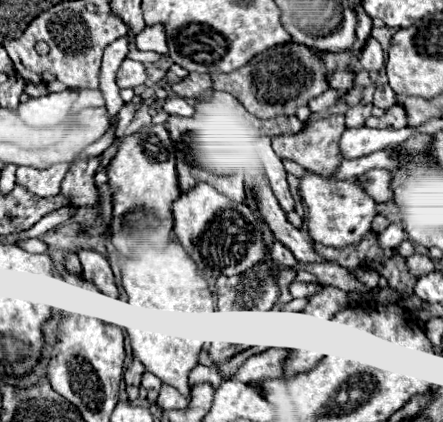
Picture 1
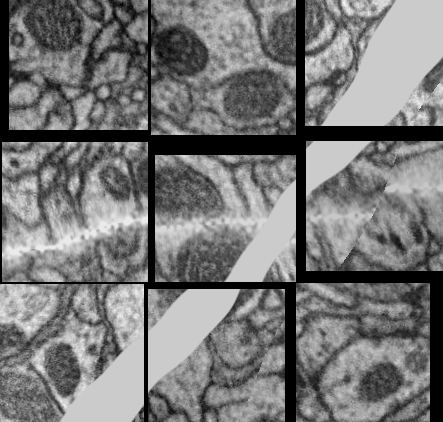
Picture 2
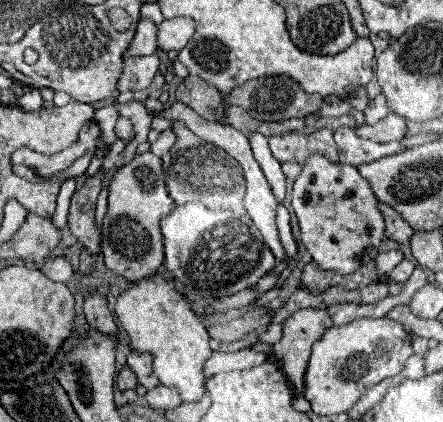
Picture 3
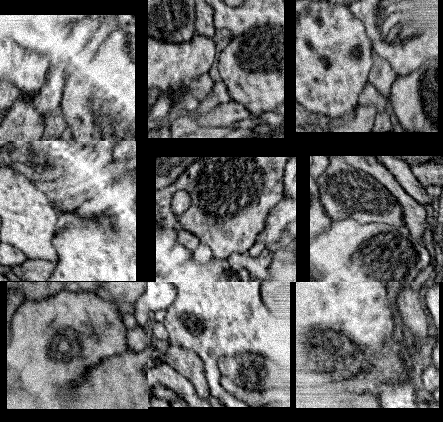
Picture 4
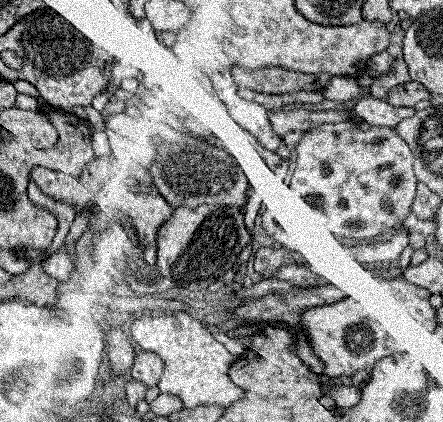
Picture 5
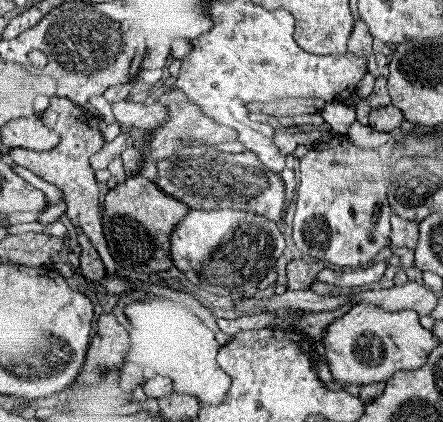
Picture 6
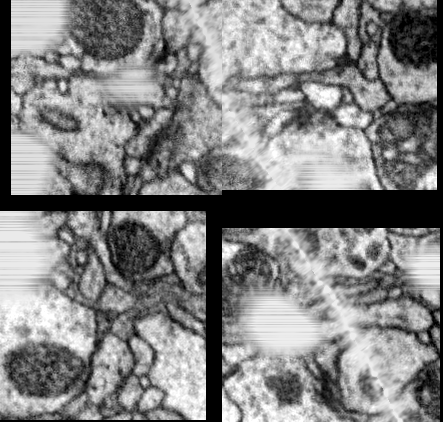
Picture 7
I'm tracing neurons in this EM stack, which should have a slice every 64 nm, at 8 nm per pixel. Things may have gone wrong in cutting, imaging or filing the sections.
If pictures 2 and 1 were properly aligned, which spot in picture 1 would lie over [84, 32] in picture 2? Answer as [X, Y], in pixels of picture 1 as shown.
[100, 40]

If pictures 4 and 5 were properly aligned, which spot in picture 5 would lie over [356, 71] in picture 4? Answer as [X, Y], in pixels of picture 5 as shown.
[393, 196]

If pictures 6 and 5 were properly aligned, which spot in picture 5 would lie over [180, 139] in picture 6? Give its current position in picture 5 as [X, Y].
[173, 133]

